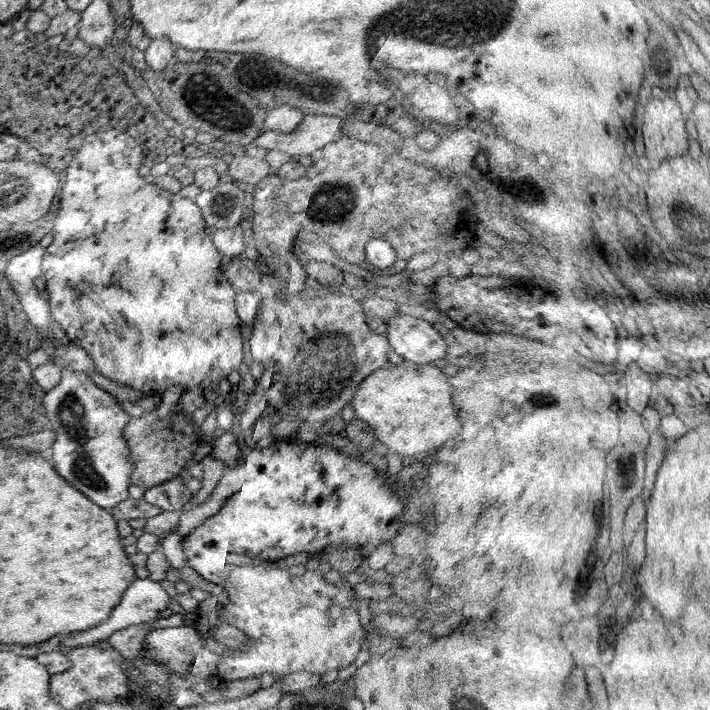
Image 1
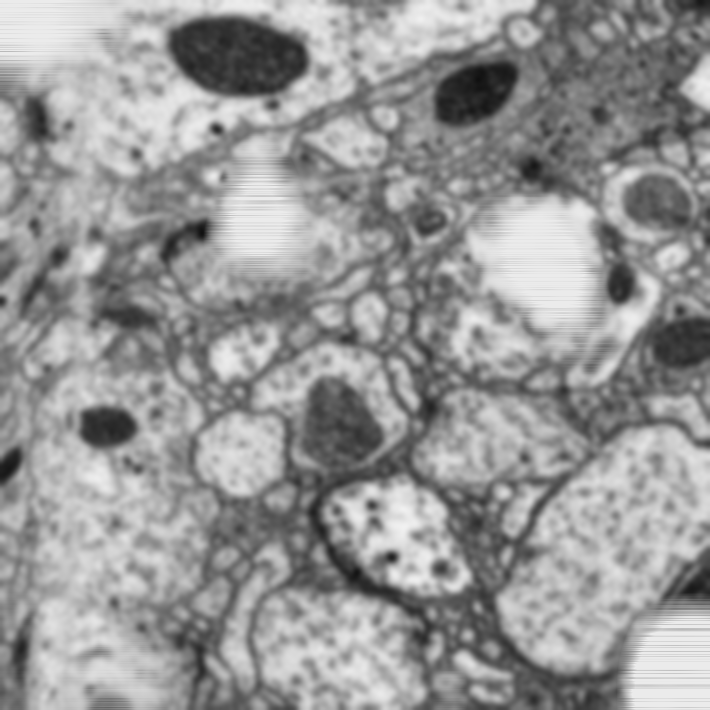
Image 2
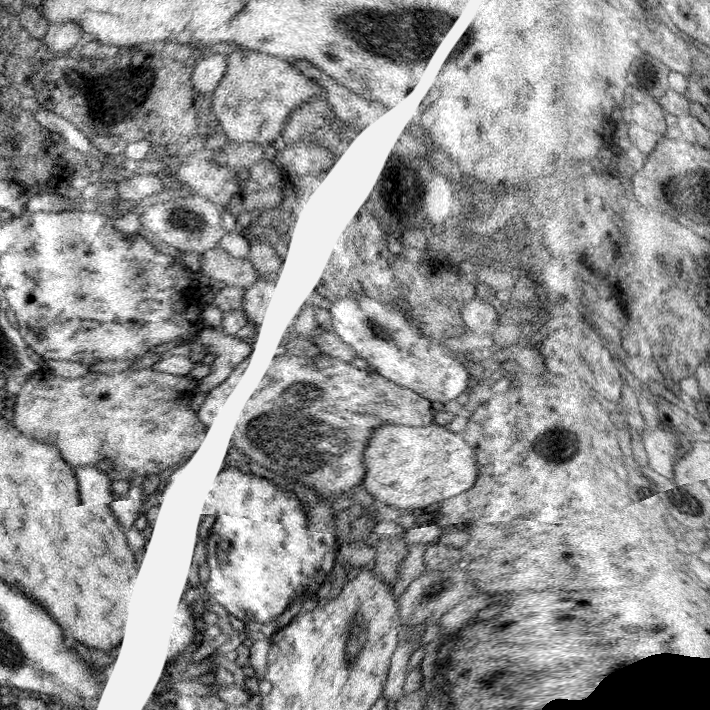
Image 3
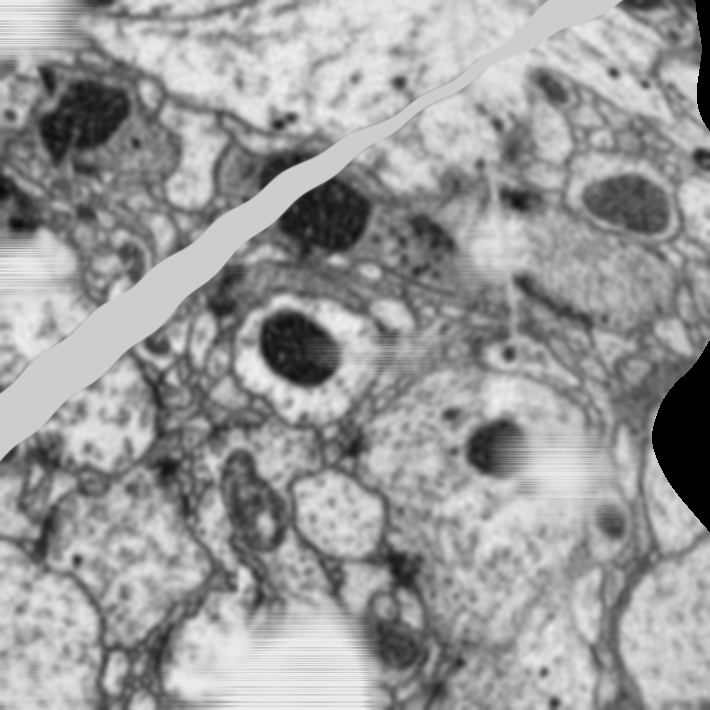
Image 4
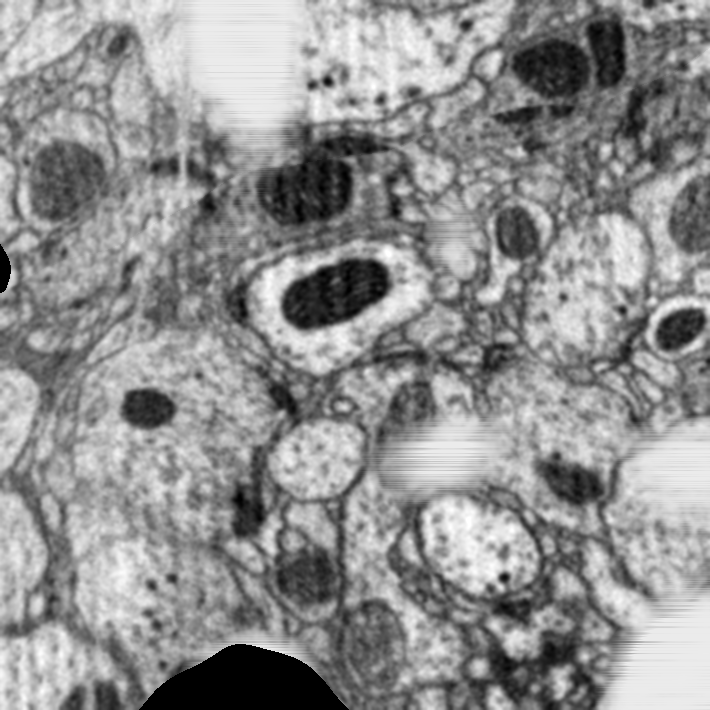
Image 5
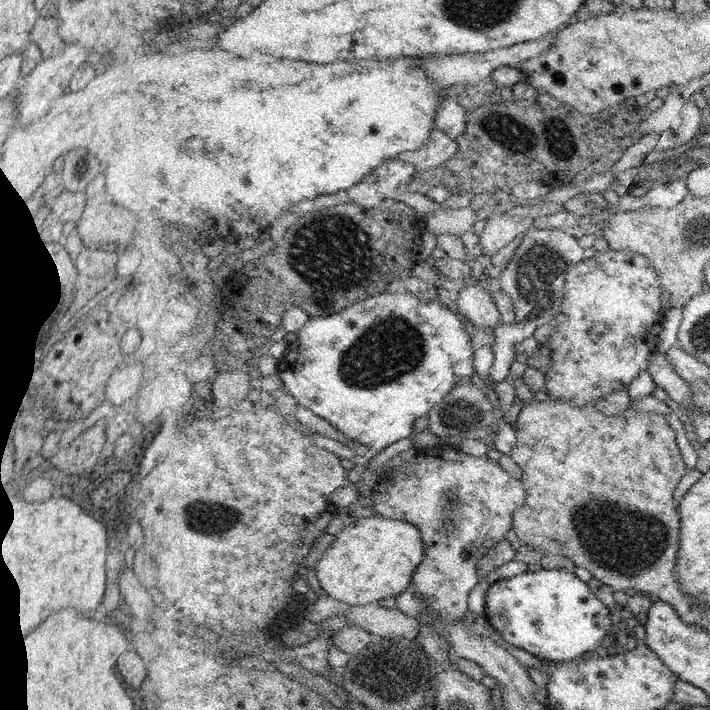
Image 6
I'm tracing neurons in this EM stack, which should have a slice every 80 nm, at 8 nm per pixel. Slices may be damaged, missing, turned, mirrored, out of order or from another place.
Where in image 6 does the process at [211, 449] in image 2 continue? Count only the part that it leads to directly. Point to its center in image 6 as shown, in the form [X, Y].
[375, 560]

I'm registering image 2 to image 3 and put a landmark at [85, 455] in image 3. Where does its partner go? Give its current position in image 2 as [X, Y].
[529, 480]

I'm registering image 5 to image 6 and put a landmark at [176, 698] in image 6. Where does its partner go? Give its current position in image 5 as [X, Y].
[99, 546]

